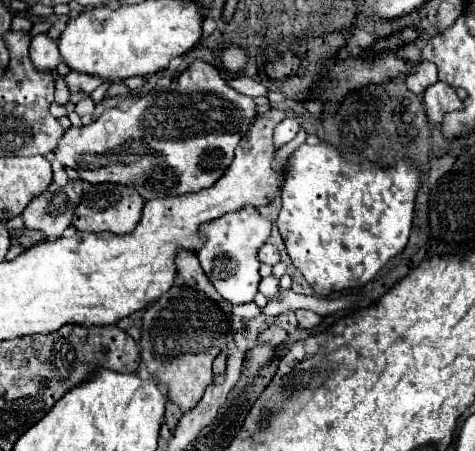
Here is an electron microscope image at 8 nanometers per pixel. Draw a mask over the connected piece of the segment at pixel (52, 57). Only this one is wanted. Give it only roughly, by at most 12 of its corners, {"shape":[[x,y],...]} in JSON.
{"shape":[[47,35],[31,41],[31,61],[41,73],[61,63],[57,43]]}

